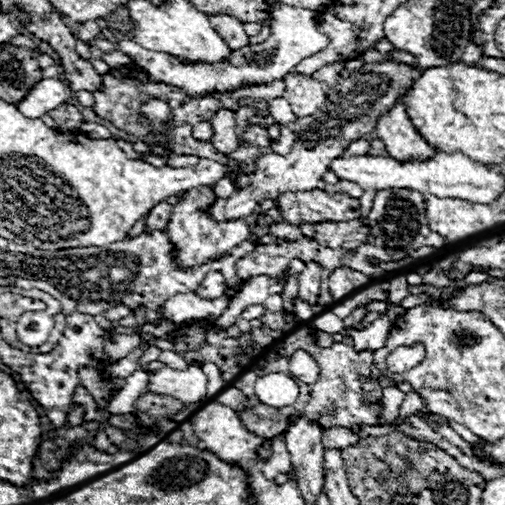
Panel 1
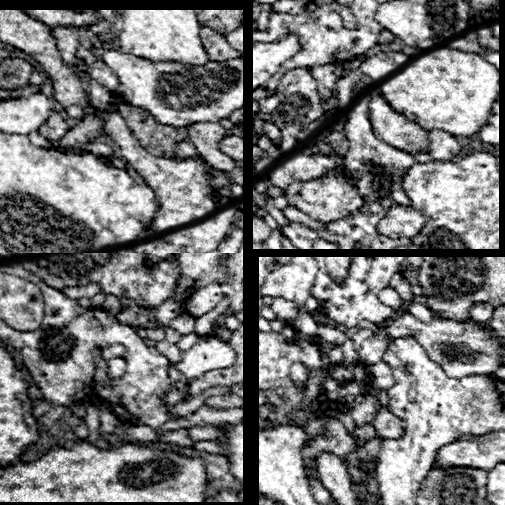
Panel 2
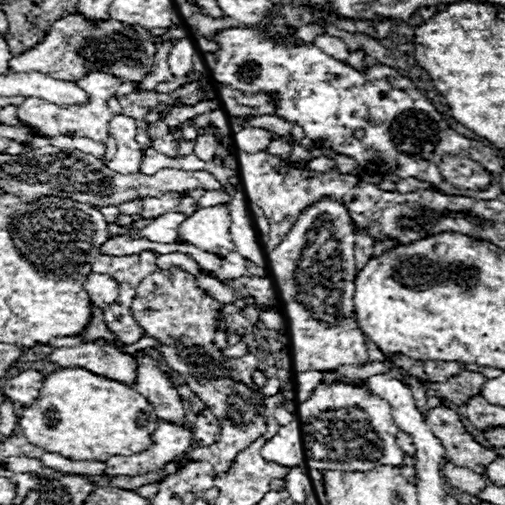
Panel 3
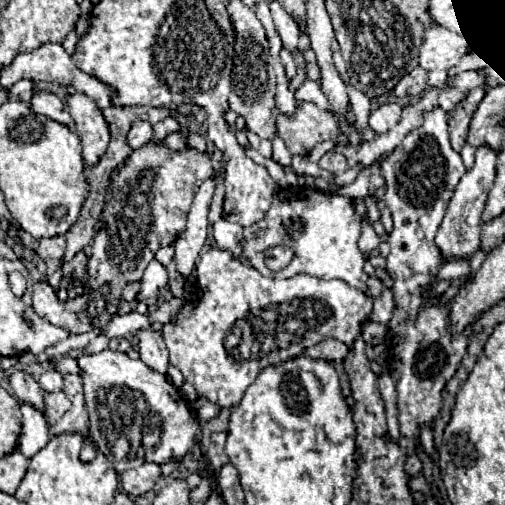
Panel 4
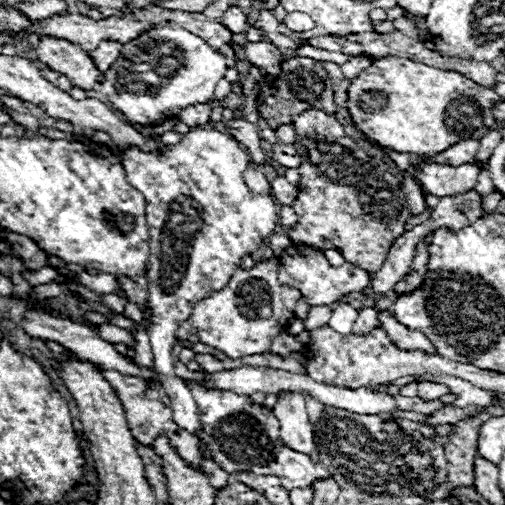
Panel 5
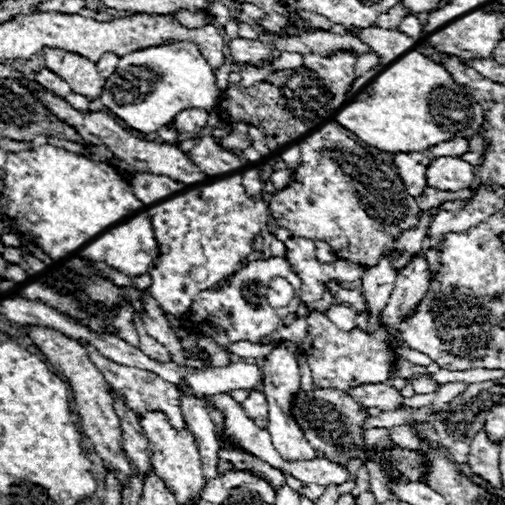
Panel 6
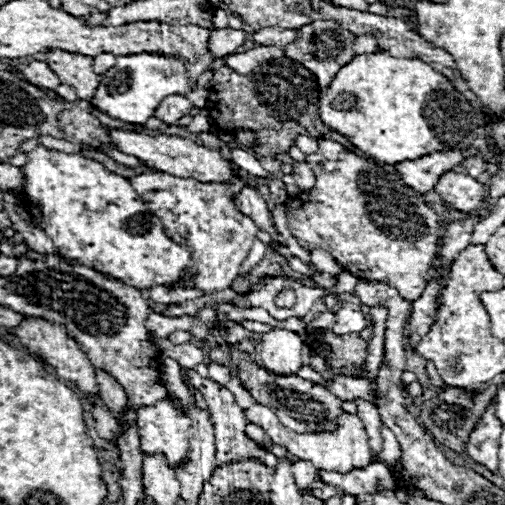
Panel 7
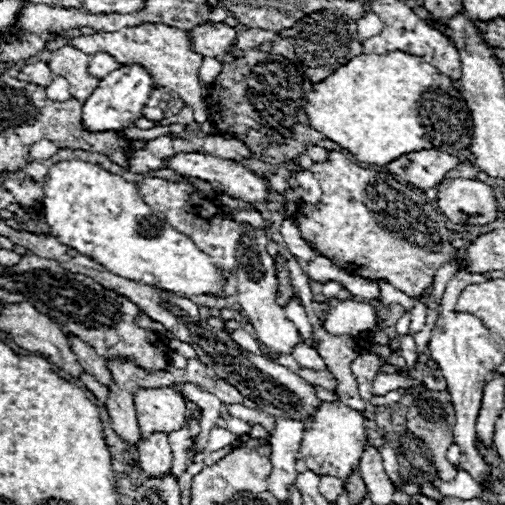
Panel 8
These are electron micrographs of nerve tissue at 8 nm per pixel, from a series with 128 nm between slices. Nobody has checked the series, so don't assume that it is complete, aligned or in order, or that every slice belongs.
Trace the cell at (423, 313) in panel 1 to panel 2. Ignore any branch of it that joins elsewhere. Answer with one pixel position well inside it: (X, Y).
(447, 407)

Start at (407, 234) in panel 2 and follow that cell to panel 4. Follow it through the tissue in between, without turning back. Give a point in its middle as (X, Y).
(140, 132)

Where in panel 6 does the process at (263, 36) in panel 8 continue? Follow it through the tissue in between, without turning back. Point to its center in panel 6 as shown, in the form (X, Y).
(322, 43)

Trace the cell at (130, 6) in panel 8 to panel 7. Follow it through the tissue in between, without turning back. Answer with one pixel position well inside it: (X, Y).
(85, 2)

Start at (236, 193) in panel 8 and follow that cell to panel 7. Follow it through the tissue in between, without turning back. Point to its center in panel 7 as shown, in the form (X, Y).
(178, 156)

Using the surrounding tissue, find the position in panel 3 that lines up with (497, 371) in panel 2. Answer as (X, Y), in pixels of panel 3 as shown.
(9, 156)

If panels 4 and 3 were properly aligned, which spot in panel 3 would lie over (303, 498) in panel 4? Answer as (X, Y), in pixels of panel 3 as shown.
(494, 303)

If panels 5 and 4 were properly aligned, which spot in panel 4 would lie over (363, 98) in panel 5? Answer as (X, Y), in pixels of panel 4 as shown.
(64, 230)

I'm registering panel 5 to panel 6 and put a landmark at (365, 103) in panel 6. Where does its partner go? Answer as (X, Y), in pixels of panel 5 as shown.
(371, 113)

